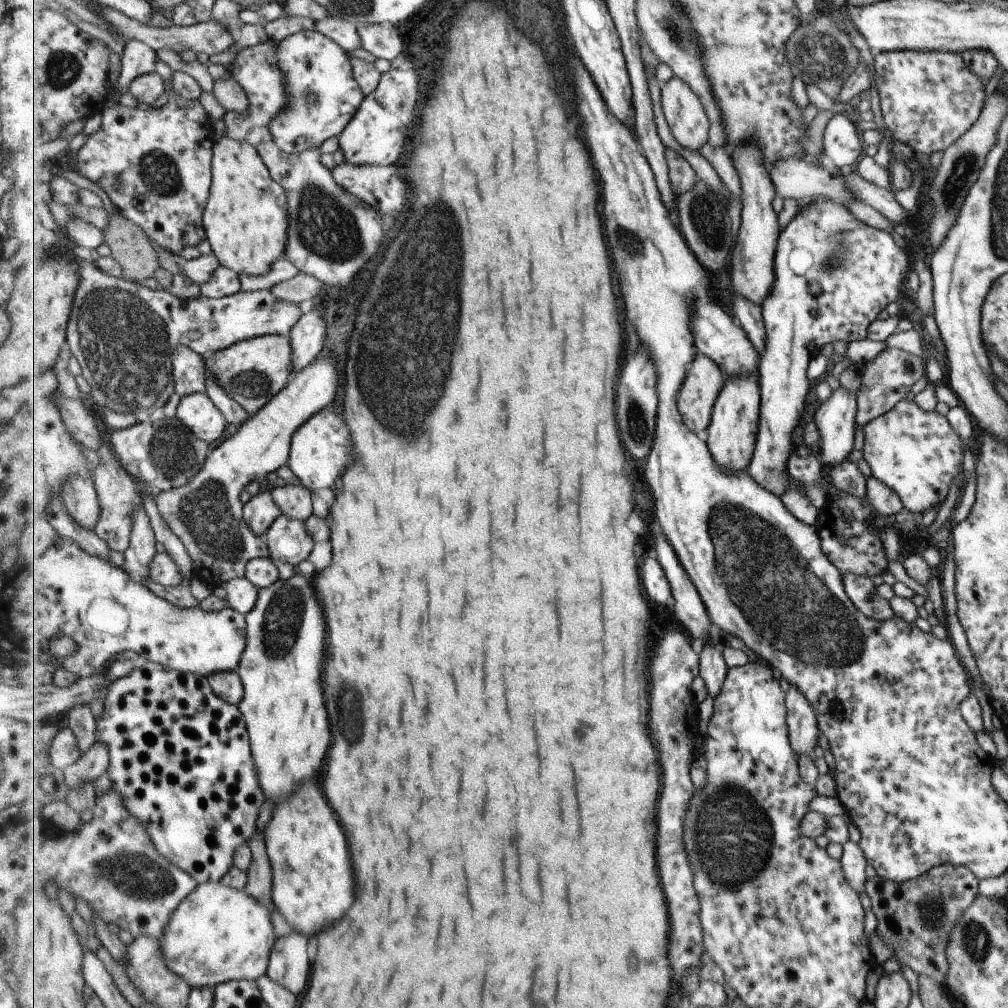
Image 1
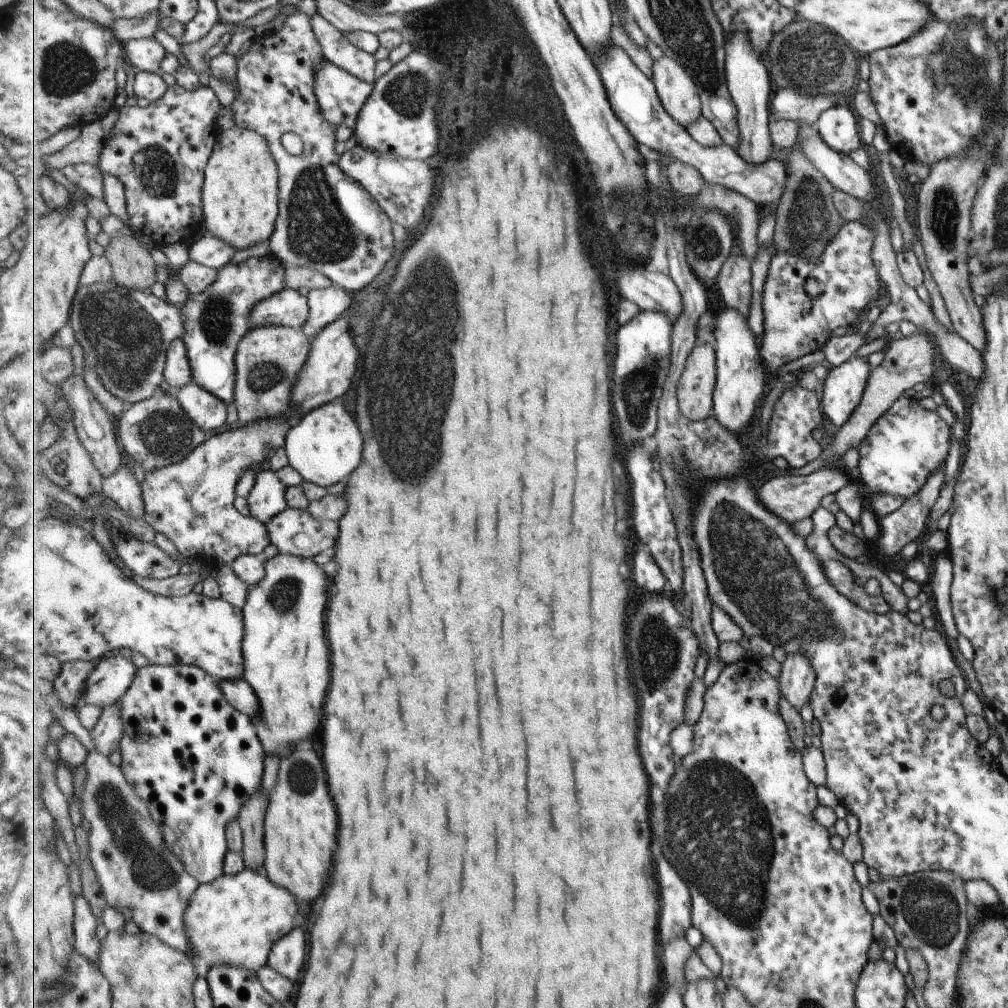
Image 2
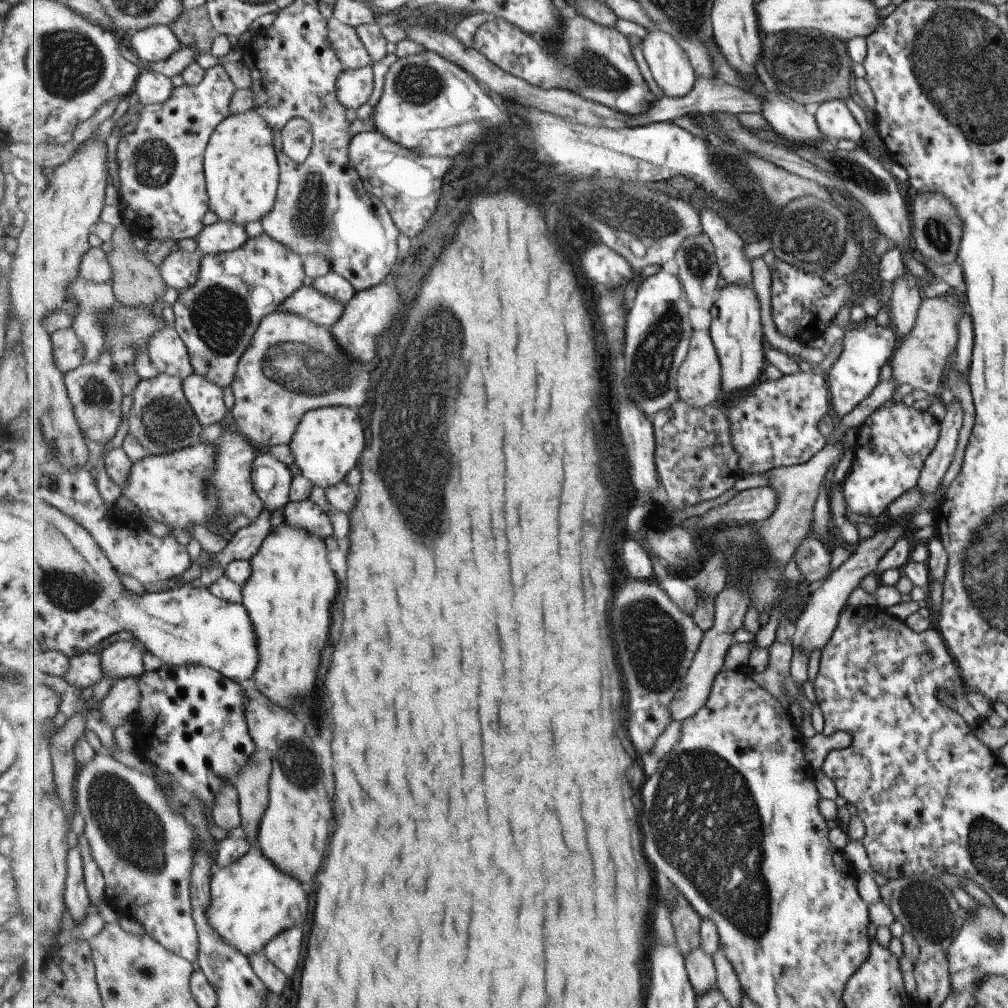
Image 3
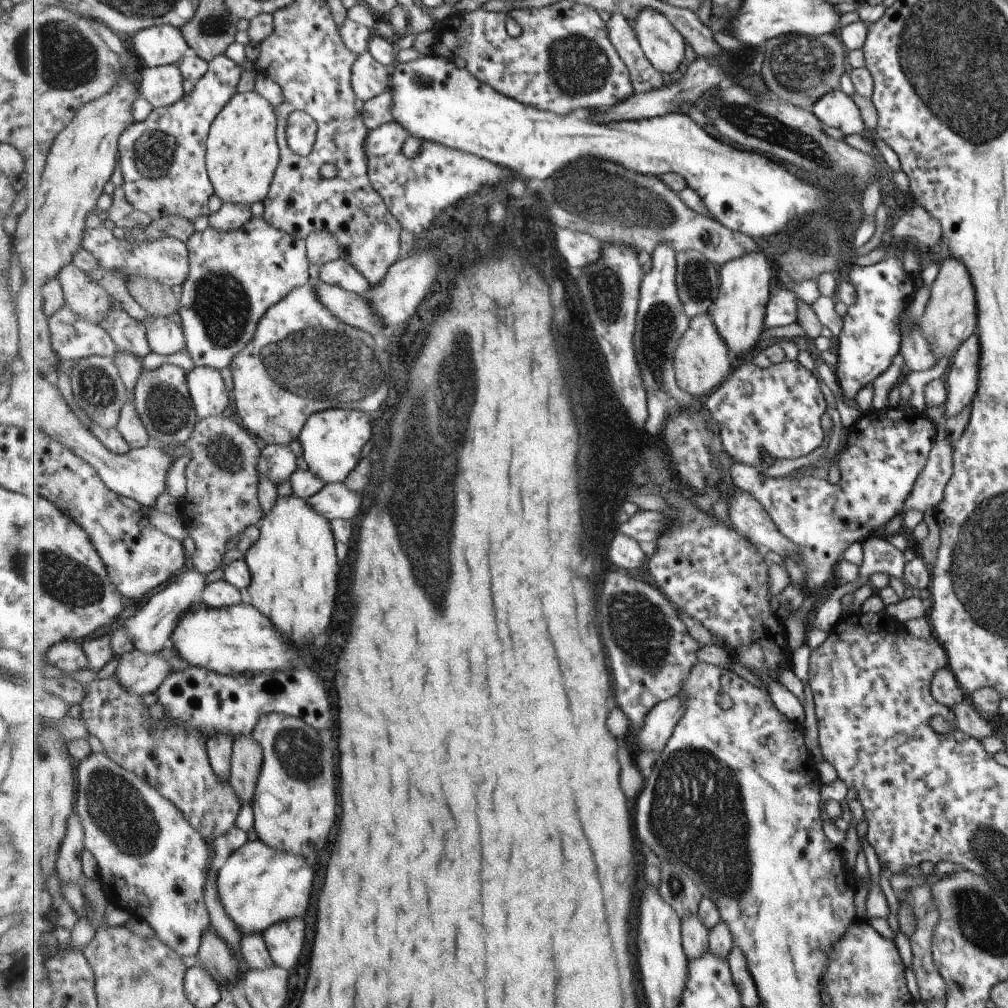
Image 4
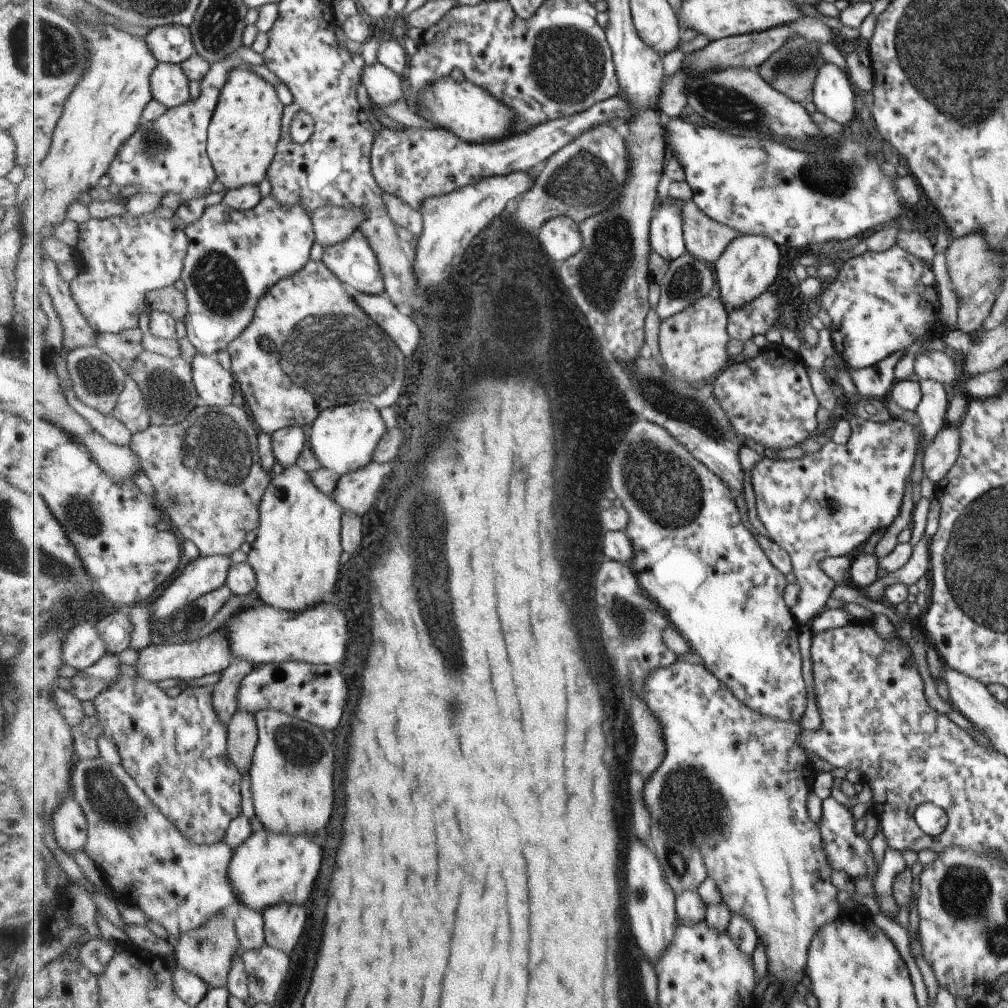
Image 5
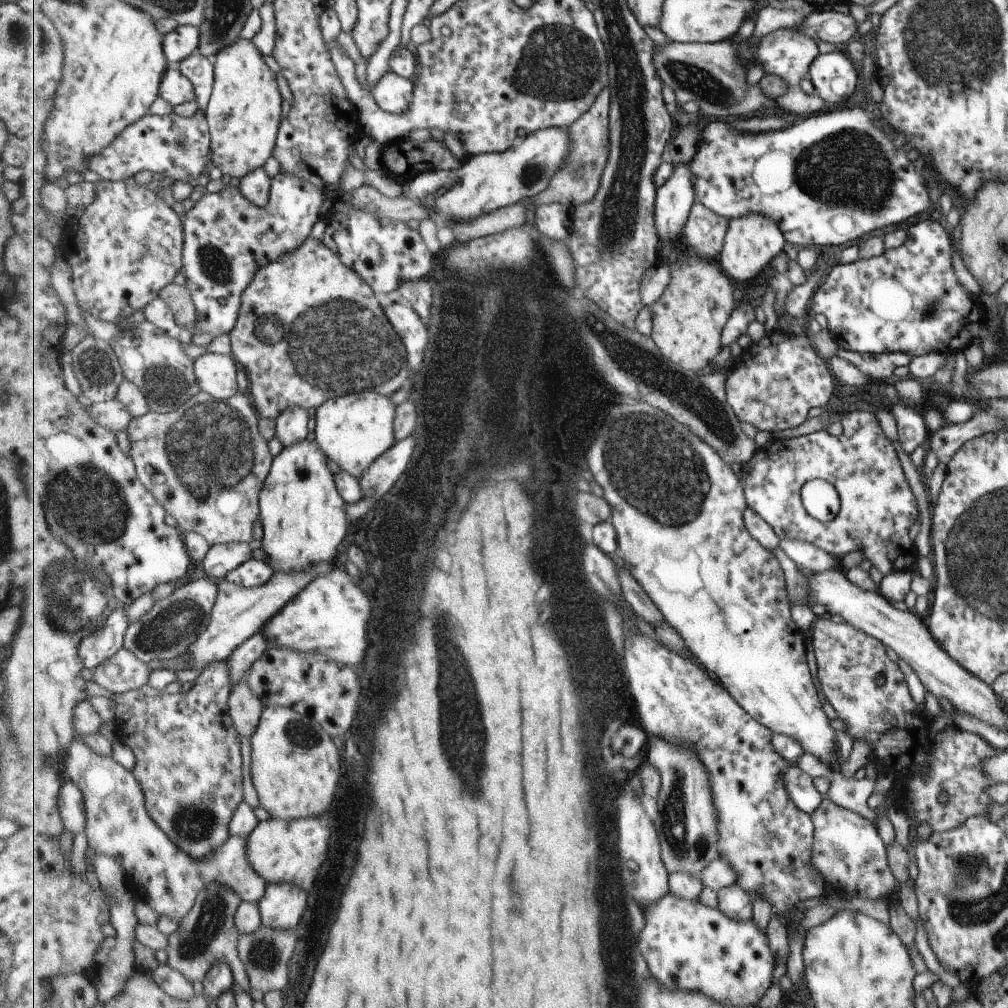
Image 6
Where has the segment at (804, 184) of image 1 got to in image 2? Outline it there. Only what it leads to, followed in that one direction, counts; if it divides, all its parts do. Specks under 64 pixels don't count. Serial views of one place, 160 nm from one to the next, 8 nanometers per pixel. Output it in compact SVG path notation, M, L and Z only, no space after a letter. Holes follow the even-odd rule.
M612 44L612 48L605 57L594 55L590 57L599 69L615 112L641 144L657 153L662 153L667 160L675 158L692 164L701 171L707 183L718 184L740 192L759 206L760 204L773 206L779 204L790 179L788 162L775 157L765 164L751 165L739 156L735 148L727 144L720 147L703 146L669 114L659 98L653 78L647 78L633 64L627 52Z

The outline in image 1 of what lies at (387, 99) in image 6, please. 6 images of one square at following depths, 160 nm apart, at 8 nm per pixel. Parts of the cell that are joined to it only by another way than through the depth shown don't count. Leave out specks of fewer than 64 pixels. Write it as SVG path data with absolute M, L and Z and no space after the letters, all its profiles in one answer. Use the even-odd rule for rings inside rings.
M307 29L282 40L276 50L276 64L283 73L286 90L290 97L286 109L270 122L270 132L275 144L289 154L317 149L327 138L340 136L365 100L364 92L354 75L354 64L348 52L332 38L314 29Z

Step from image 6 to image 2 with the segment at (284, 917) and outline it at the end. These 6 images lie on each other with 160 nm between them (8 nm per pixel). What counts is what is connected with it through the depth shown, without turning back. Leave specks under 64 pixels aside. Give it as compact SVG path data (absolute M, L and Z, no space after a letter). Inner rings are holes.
M295 927L285 937L279 939L268 958L268 965L285 978L297 982L307 960L307 936L305 930Z

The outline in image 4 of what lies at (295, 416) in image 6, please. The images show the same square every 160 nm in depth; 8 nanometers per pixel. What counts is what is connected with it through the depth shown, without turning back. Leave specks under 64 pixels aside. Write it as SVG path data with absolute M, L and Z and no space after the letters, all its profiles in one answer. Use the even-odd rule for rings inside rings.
M266 445L262 449L258 472L275 484L285 482L297 472L297 455L289 446Z

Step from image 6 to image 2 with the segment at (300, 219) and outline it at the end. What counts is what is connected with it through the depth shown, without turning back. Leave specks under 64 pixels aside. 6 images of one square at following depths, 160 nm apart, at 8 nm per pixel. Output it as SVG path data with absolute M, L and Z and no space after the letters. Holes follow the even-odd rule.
M273 254L249 257L238 266L229 264L222 269L218 280L205 293L191 296L181 306L186 316L185 341L194 382L235 405L238 371L236 352L242 338L251 330L250 314L258 302L286 288L286 264Z

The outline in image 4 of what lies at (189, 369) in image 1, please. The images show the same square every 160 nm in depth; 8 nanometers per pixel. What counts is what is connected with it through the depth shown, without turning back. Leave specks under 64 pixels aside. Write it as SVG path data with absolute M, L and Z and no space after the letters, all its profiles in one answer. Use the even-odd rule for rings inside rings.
M158 317L147 325L147 338L153 352L167 356L185 350L186 338L182 326L168 317Z

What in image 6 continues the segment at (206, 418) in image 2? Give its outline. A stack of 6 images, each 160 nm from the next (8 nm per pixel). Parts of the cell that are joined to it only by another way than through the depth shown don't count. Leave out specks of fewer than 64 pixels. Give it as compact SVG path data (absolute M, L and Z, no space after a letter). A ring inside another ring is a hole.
M205 353L194 361L201 390L221 401L234 397L239 390L239 376L233 356Z

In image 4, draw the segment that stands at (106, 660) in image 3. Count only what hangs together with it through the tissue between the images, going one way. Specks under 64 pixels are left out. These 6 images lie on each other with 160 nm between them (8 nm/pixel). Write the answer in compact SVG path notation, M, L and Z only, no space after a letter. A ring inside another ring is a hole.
M189 568L187 574L180 575L175 582L168 584L159 594L154 595L133 617L122 622L124 634L132 641L133 651L145 654L158 653L169 645L173 631L182 614L203 598L205 575L195 568Z

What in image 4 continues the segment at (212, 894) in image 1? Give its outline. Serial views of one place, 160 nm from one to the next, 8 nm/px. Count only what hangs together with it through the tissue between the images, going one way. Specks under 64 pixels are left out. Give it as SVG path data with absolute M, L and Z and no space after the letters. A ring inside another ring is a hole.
M257 838L239 847L217 870L217 877L225 912L234 920L240 933L247 937L263 935L281 921L305 918L311 904L315 870L305 858L278 851Z

